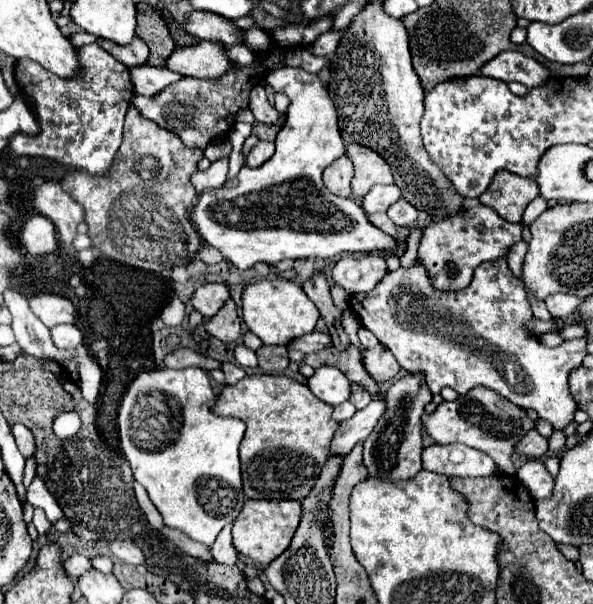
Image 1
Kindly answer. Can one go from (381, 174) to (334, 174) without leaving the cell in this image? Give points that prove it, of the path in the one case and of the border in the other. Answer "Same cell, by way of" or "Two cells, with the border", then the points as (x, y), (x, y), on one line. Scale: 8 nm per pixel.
Two cells, with the border (345, 153), (348, 155), (348, 158), (352, 161), (354, 171), (353, 180), (351, 183), (351, 197)

